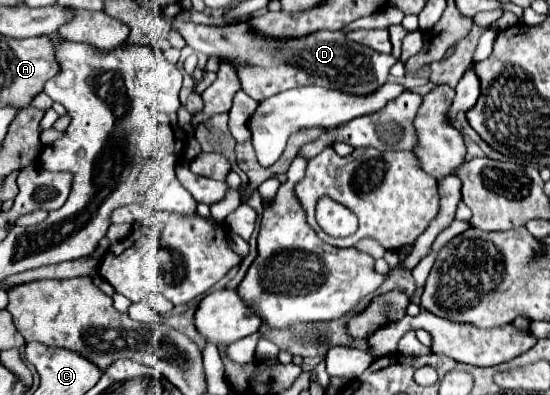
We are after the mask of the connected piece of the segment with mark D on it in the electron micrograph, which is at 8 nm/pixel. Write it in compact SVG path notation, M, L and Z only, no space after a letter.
M175 18L173 20L173 26L177 32L181 32L181 36L185 38L185 42L197 42L197 48L193 50L199 50L207 56L217 56L217 58L227 58L227 60L235 60L237 68L239 68L239 80L241 80L241 90L247 92L253 100L263 100L263 98L269 98L273 94L279 94L283 90L289 90L289 88L297 88L297 86L325 86L325 88L335 88L339 92L353 92L355 96L367 96L367 92L375 92L375 88L381 88L387 78L389 78L389 70L395 62L405 63L411 56L419 53L423 48L423 35L421 30L415 30L406 35L402 42L402 53L397 60L395 56L391 54L381 54L381 52L375 52L367 46L361 46L357 42L351 42L347 40L347 36L343 32L317 32L317 34L311 34L311 36L305 36L305 38L297 38L297 40L285 40L283 44L275 46L275 48L269 48L267 52L263 52L259 56L259 38L261 36L255 36L251 34L245 24L235 24L235 26L223 26L223 28L211 28L211 26L195 26L195 24L183 24Z

